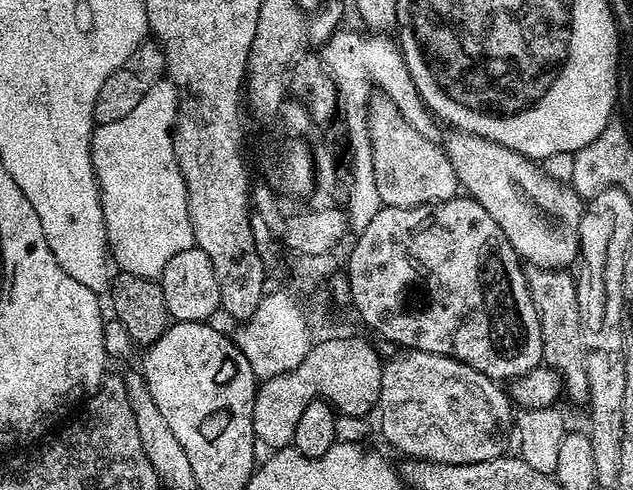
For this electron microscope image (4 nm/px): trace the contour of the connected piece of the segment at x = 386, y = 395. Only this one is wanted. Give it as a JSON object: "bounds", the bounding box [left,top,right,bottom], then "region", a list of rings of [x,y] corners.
{"bounds":[377,351,513,464],"region":[[[426,351],[402,352],[382,367],[377,414],[384,439],[402,456],[441,464],[475,464],[506,452],[505,427],[512,422],[513,403],[496,380],[465,362]]]}

